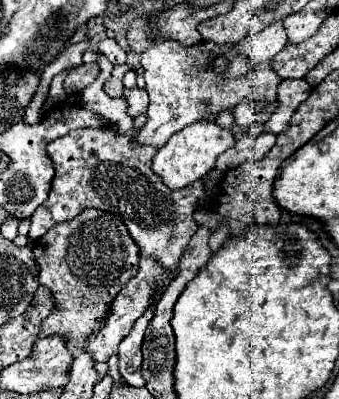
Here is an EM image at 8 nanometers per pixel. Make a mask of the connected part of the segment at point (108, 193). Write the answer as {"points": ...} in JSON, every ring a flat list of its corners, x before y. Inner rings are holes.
{"points":[[106,126,78,128,46,146,56,174,48,200,30,216,32,242,42,238,52,226,72,220,82,210,98,208,122,218,140,248,140,256,152,258,170,274,178,274,180,256,198,228,192,214,196,202,204,196,204,180,196,180,178,190,168,188,162,178,152,172,152,156,158,148,136,144,138,132,140,128,130,128,124,134]]}

